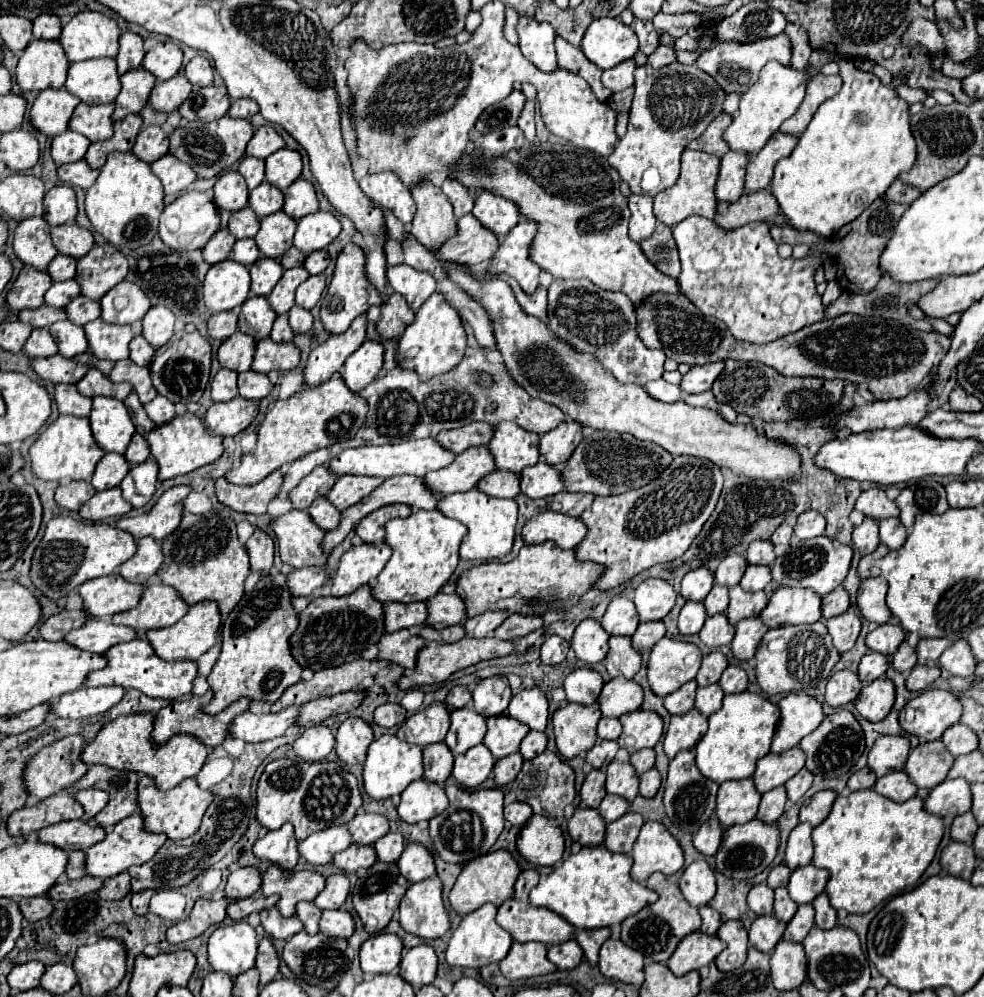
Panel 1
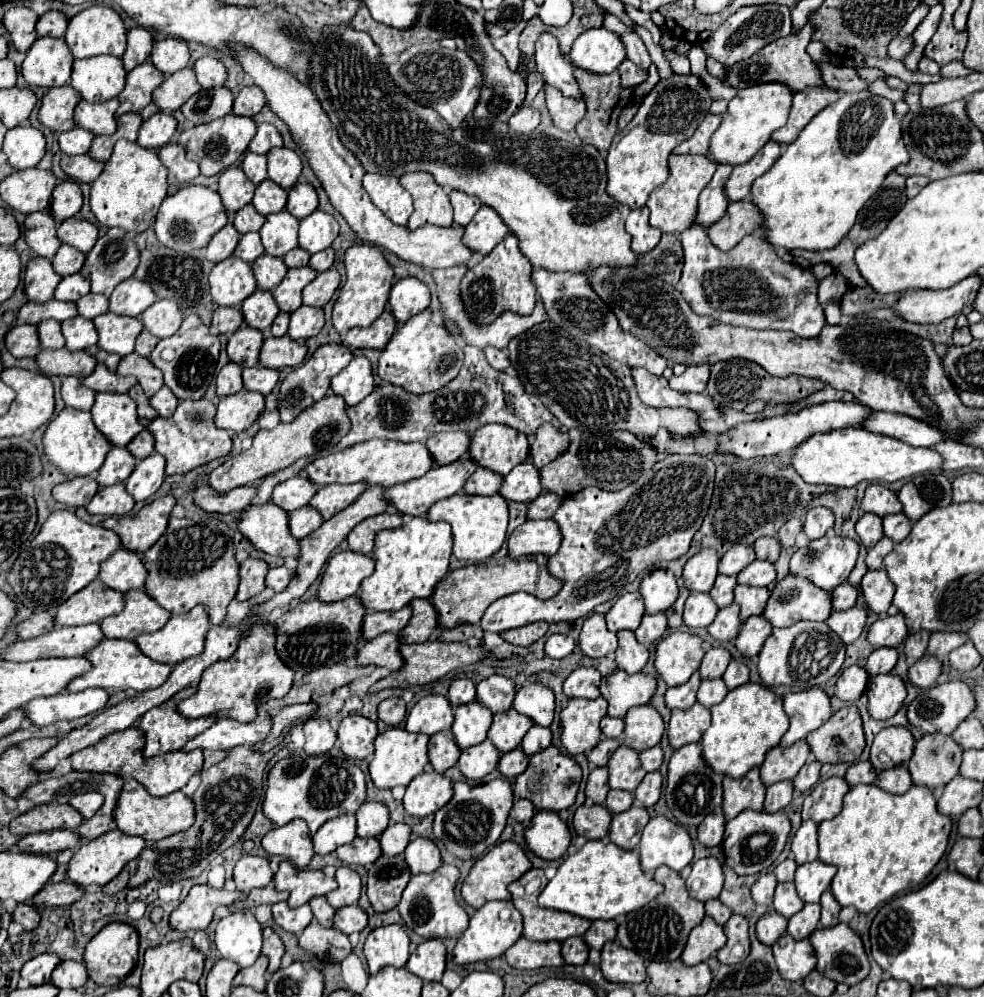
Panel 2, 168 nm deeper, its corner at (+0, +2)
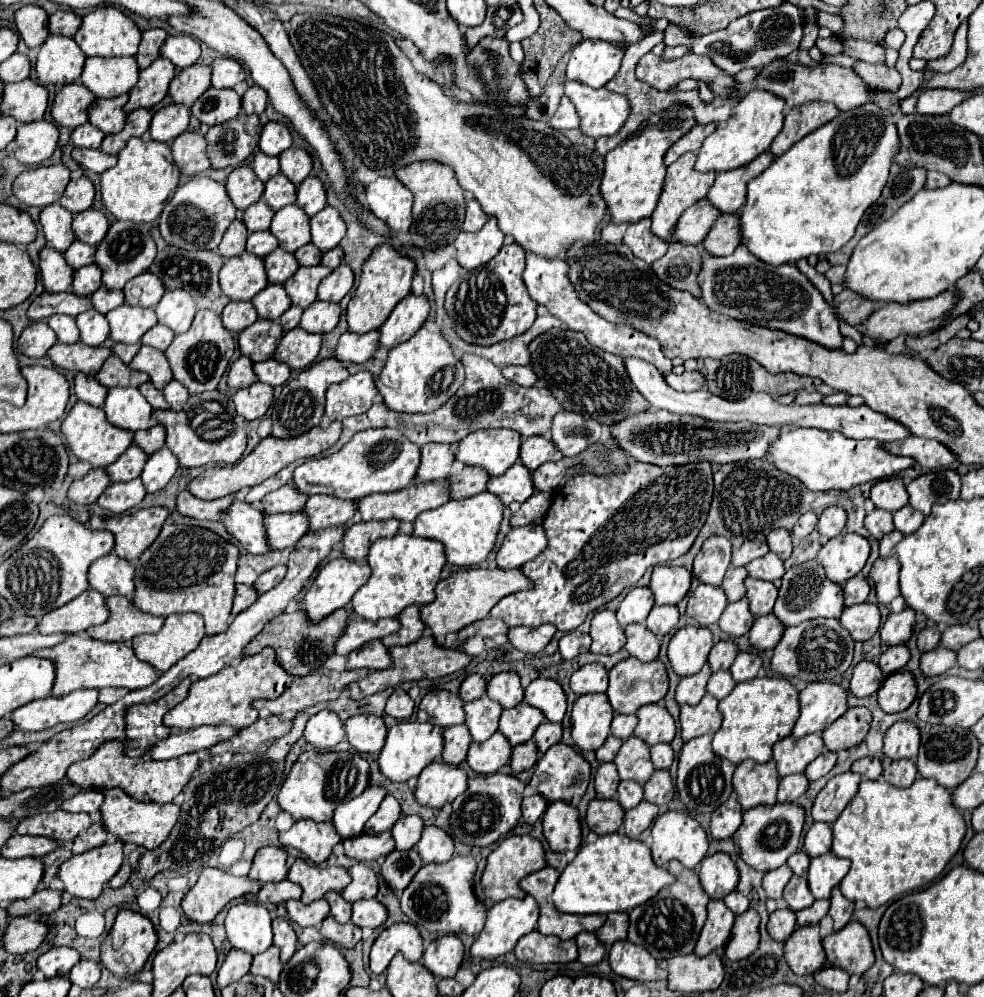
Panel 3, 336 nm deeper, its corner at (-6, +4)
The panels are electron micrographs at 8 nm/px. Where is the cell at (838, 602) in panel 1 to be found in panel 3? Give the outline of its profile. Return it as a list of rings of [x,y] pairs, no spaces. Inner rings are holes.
[[[855,576],[855,578],[849,578],[845,584],[843,584],[843,592],[845,592],[845,606],[853,606],[853,604],[861,604],[867,600],[869,596],[869,584],[865,578],[861,576]]]

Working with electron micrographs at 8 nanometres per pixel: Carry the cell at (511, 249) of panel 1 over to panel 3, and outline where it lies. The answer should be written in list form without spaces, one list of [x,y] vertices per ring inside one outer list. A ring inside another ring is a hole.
[[[509,244],[499,250],[499,254],[483,264],[483,268],[473,268],[463,272],[447,292],[445,310],[449,318],[455,320],[455,332],[471,344],[487,346],[511,336],[523,334],[537,318],[537,302],[527,296],[523,288],[523,268],[525,250],[519,244]]]

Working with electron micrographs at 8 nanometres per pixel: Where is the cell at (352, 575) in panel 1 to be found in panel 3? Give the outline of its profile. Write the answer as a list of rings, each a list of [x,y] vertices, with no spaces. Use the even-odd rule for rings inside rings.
[[[335,558],[327,562],[303,598],[303,610],[313,622],[351,602],[353,594],[367,582],[371,568],[367,562]]]

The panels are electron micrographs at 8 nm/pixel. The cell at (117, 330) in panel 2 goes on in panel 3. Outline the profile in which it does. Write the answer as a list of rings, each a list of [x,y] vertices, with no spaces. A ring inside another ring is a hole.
[[[127,304],[107,312],[105,318],[111,326],[109,338],[123,344],[137,344],[141,336],[157,324],[153,308],[131,308]]]

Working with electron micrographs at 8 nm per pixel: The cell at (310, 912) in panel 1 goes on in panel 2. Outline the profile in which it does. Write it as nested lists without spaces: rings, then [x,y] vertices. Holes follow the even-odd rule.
[[[313,898],[311,902],[311,908],[313,908],[313,914],[315,914],[315,920],[323,926],[323,928],[331,928],[333,926],[333,916],[335,916],[335,908],[329,906],[327,898]]]

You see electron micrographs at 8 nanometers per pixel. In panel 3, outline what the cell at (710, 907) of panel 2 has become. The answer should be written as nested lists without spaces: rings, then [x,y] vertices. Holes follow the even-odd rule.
[[[739,892],[727,894],[727,896],[723,898],[723,902],[725,902],[725,906],[727,906],[729,910],[733,910],[733,914],[743,914],[743,912],[749,908],[749,900],[747,900],[743,894],[739,894]]]

